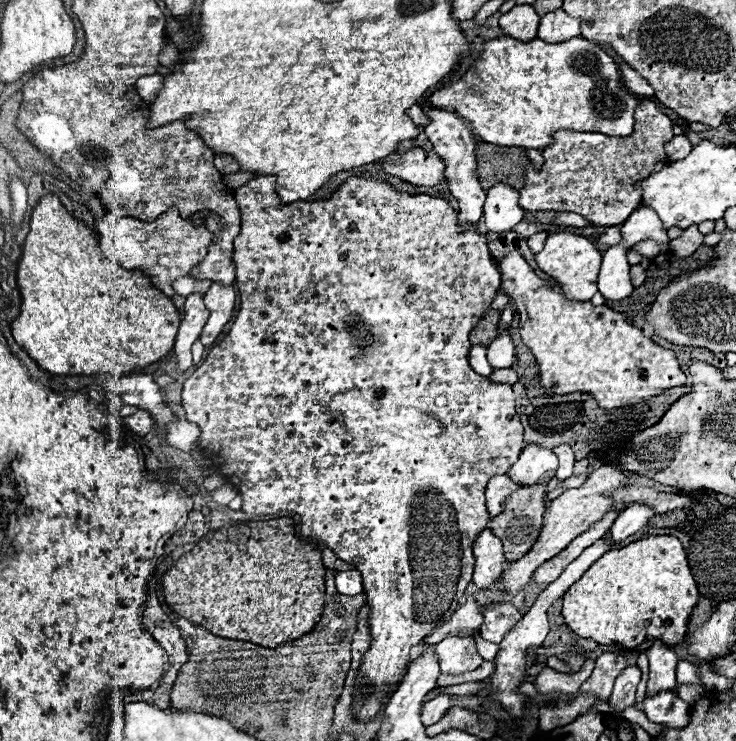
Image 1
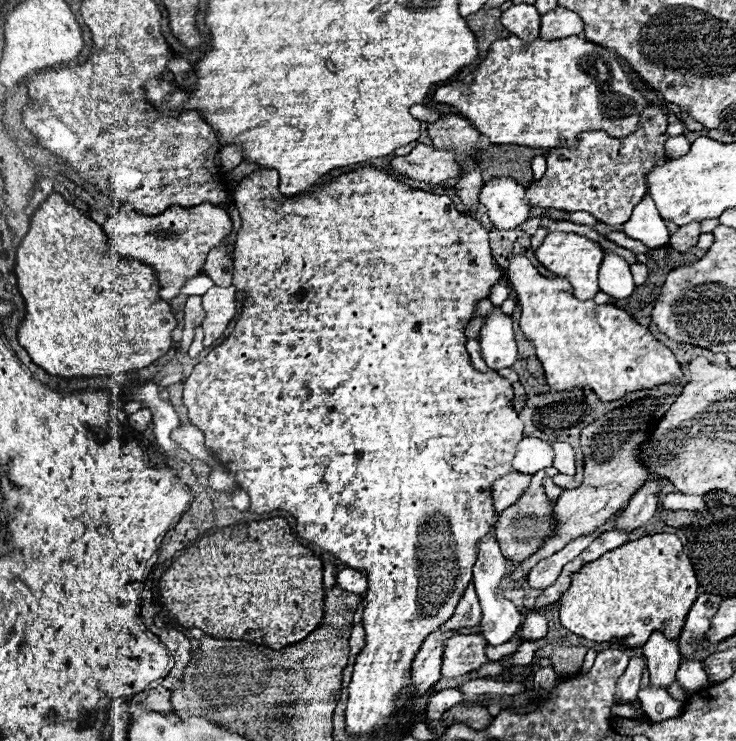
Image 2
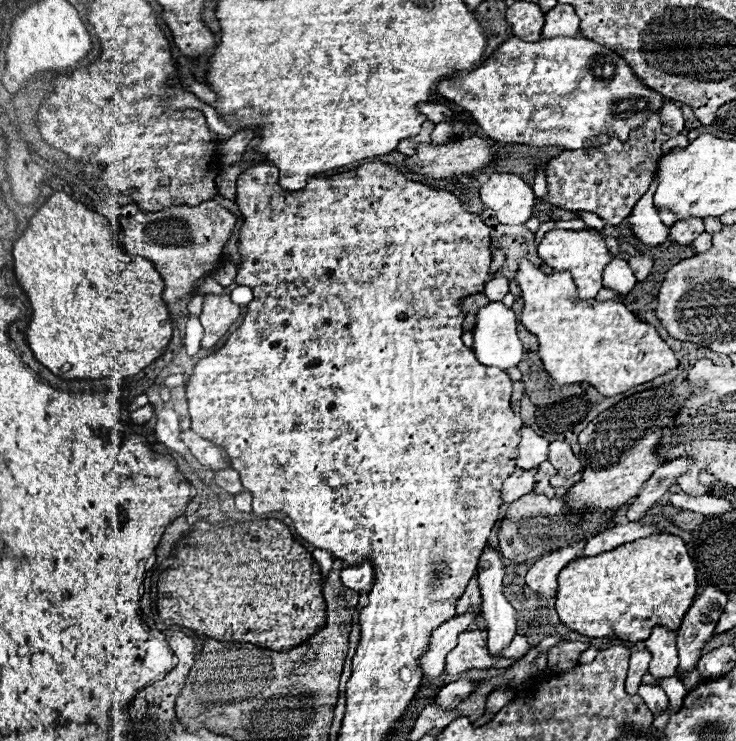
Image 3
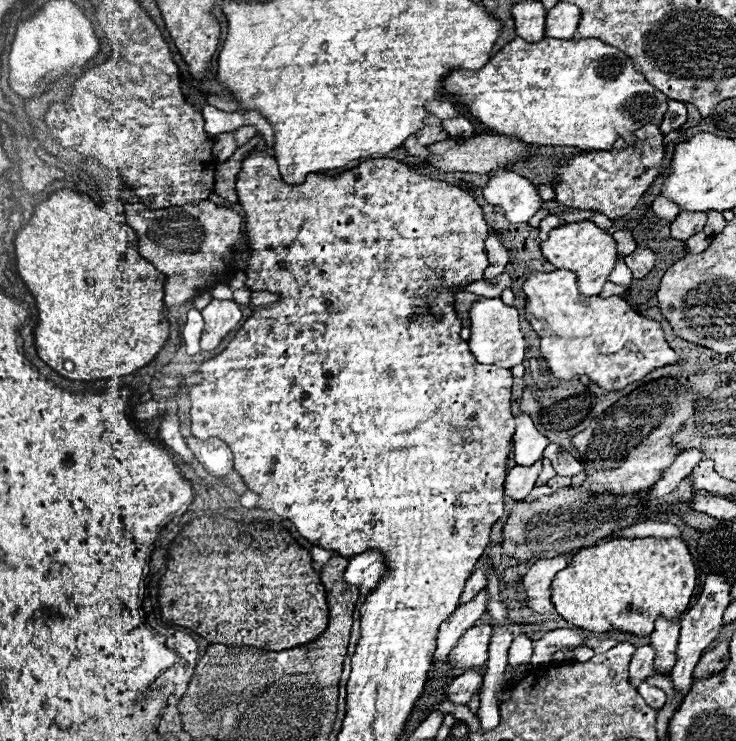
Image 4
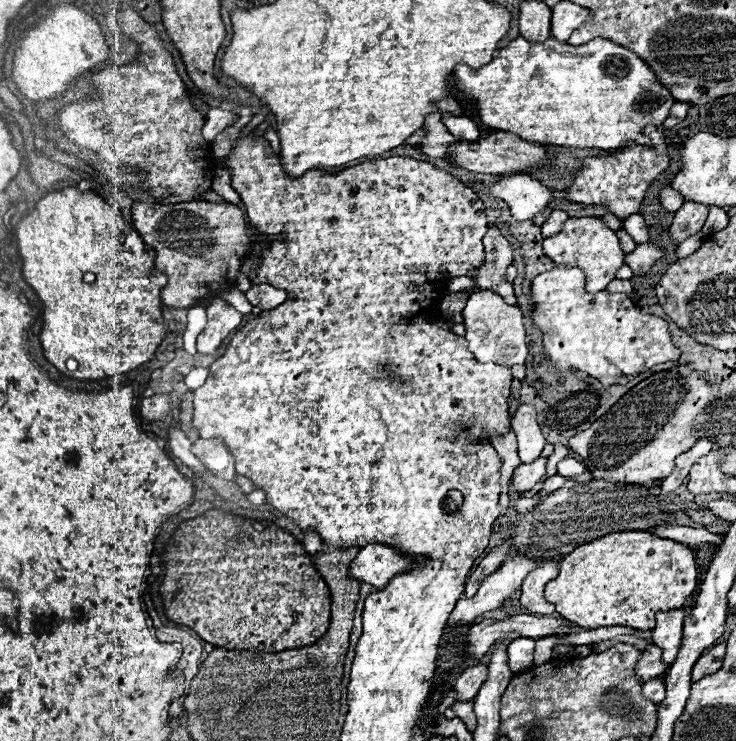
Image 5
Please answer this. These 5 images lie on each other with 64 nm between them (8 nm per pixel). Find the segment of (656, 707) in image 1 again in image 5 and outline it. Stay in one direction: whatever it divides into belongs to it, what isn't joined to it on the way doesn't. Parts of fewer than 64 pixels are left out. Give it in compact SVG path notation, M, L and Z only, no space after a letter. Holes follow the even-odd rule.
M658 678L644 682L644 686L642 686L642 694L644 694L644 698L652 700L654 704L660 704L660 702L666 698L664 682L662 682L662 680L658 680Z

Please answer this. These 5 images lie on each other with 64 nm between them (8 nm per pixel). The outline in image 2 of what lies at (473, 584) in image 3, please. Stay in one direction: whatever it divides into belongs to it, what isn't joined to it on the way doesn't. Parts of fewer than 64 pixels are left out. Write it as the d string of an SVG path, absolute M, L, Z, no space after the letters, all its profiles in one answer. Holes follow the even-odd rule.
M470 584L462 596L462 600L456 606L454 616L440 628L442 632L446 630L460 630L460 628L472 628L478 626L482 620L482 610L480 610L480 602L476 596L474 586Z

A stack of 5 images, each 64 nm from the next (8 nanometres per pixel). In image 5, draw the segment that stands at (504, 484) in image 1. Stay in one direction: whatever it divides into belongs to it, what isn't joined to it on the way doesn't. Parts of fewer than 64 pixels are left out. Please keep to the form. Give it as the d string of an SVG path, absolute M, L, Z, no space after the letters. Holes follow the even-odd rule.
M536 458L532 464L520 464L512 474L512 492L528 492L546 474L546 458Z

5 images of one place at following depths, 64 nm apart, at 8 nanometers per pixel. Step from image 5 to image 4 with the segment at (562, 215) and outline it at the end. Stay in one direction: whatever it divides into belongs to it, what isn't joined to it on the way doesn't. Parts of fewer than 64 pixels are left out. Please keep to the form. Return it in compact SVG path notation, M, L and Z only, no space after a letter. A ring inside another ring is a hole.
M548 216L548 218L544 218L544 220L540 222L540 226L538 226L538 236L540 236L540 240L546 240L546 238L548 238L548 232L554 230L554 228L558 228L560 224L562 224L562 220L560 220L558 216Z

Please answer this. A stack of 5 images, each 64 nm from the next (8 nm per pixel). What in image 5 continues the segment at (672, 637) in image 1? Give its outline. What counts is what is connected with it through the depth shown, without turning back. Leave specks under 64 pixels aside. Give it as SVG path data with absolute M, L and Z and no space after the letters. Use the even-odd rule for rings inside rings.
M612 532L600 540L582 544L560 562L560 574L546 584L546 600L556 606L556 612L580 628L596 630L602 626L626 626L634 630L652 630L656 612L682 608L688 596L696 590L696 564L692 550L676 540L656 538L644 532Z

